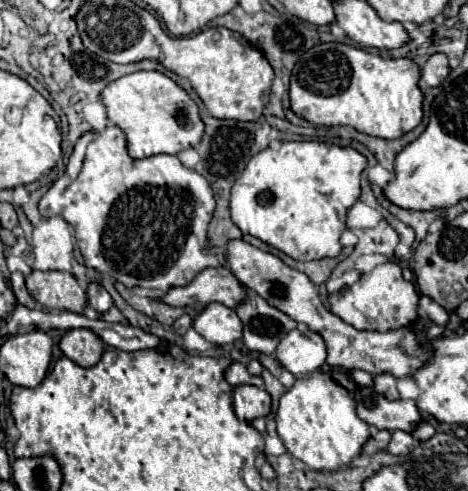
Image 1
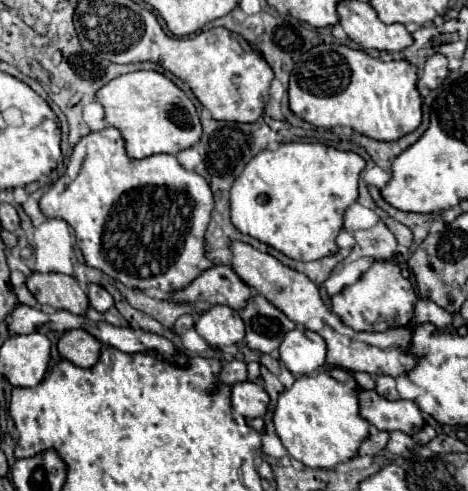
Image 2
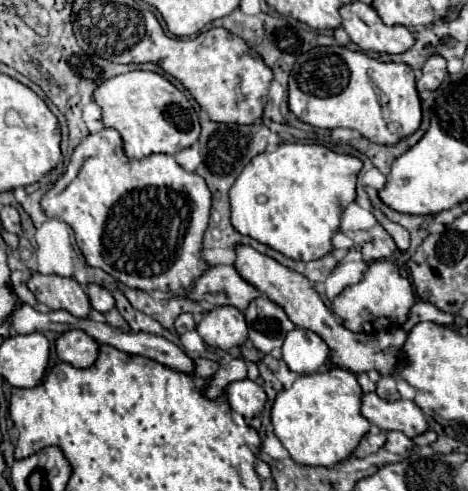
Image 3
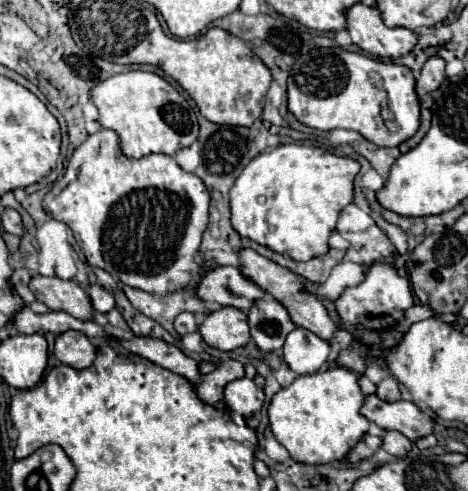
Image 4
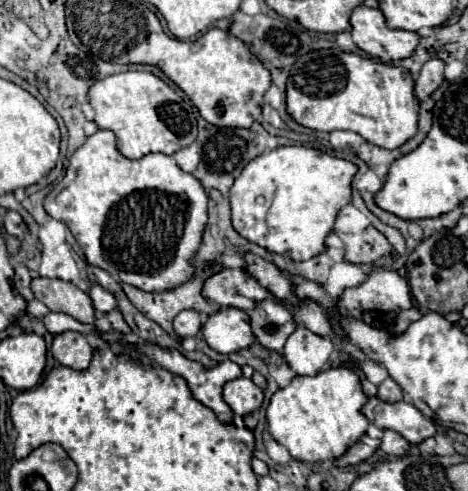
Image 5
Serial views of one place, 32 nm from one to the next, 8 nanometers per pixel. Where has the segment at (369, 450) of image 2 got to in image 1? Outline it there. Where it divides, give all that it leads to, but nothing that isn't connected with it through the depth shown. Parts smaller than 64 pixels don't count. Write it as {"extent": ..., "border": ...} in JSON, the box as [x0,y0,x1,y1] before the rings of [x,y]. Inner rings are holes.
{"extent":[362,430,390,454],"border":[[[380,430],[376,436],[372,436],[372,438],[364,444],[362,454],[376,454],[376,452],[382,452],[382,450],[386,450],[388,442],[390,442],[390,432],[388,432],[388,430]]]}

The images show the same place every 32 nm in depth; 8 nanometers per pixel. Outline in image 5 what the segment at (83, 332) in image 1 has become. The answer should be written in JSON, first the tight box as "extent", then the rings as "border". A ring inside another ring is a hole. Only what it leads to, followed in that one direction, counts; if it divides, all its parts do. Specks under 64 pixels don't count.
{"extent":[52,332,92,370],"border":[[[62,332],[52,342],[52,356],[62,366],[84,370],[92,360],[92,346],[80,332]]]}

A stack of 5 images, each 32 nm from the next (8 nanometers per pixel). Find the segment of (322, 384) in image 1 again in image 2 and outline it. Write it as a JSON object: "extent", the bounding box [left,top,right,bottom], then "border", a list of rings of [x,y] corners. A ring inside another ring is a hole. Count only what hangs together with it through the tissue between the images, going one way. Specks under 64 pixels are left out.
{"extent":[274,368,370,468],"border":[[[330,368],[310,376],[300,376],[292,388],[278,396],[274,408],[274,428],[290,456],[308,468],[336,468],[356,456],[358,446],[368,436],[370,424],[358,414],[358,384],[354,374]],[[330,372],[330,374],[328,374]]]}

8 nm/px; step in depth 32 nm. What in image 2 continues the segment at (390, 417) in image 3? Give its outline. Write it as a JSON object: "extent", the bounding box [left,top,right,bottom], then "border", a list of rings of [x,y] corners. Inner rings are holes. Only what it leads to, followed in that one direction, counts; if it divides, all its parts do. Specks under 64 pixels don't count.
{"extent":[360,390,426,436],"border":[[[374,390],[360,392],[360,416],[374,424],[378,430],[402,430],[408,436],[420,432],[426,422],[414,400],[386,400]]]}

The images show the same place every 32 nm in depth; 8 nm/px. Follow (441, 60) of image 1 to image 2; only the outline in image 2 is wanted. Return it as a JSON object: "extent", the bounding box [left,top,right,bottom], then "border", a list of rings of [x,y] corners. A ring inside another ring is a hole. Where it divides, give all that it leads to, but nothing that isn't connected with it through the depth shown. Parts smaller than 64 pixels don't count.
{"extent":[417,54,448,91],"border":[[[440,54],[430,56],[426,60],[426,66],[422,69],[422,75],[418,80],[417,87],[420,91],[438,88],[446,76],[448,76],[448,60]]]}

